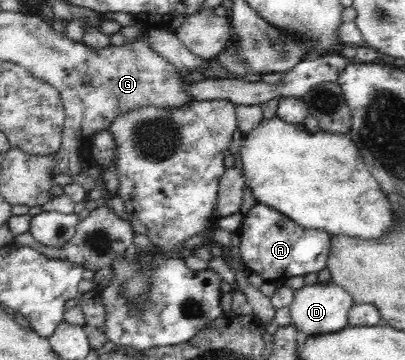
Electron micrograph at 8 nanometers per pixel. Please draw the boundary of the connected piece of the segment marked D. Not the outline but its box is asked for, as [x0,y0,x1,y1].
[290,282,354,336]

